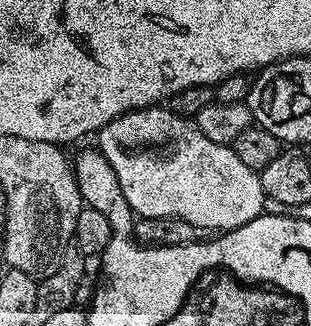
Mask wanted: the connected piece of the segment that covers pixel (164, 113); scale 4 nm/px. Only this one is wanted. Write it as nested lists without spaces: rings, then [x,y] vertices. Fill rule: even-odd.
[[[167,106],[143,107],[126,113],[103,127],[98,139],[99,151],[114,169],[126,201],[139,218],[174,217],[190,221],[190,225],[210,229],[213,233],[223,233],[238,229],[264,214],[265,194],[260,172],[244,164],[229,144],[210,141],[210,137],[206,137],[206,133],[202,133],[192,119],[175,115]]]

